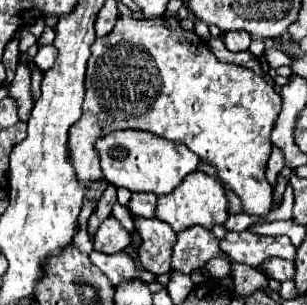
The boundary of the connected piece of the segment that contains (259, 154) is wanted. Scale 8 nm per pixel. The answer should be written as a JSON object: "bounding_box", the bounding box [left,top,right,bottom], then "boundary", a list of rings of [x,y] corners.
{"bounding_box":[68,16,280,218],"boundary":[[[120,16],[114,24],[114,30],[102,38],[96,38],[96,44],[92,46],[92,56],[86,68],[86,96],[82,118],[68,132],[70,162],[78,174],[80,186],[84,190],[90,190],[94,182],[104,180],[100,154],[94,146],[96,140],[102,138],[102,132],[110,134],[122,128],[152,132],[162,138],[186,144],[206,164],[210,164],[216,170],[216,178],[240,198],[244,214],[264,218],[272,210],[274,192],[264,176],[272,152],[270,128],[274,126],[280,108],[280,96],[262,76],[244,66],[218,62],[208,44],[194,32],[184,30],[178,22],[172,24],[166,18],[146,20]]]}

